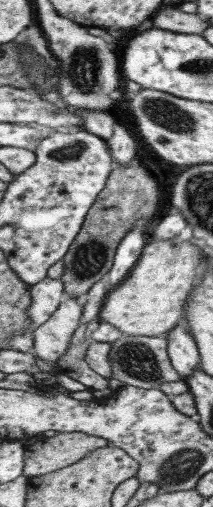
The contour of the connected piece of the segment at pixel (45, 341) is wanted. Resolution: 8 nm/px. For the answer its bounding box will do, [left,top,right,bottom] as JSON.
[32,297,83,373]

